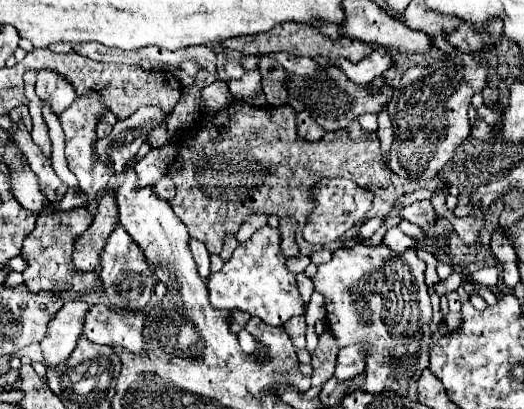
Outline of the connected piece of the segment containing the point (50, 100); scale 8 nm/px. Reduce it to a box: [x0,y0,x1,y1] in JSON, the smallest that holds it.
[35,69,77,115]

